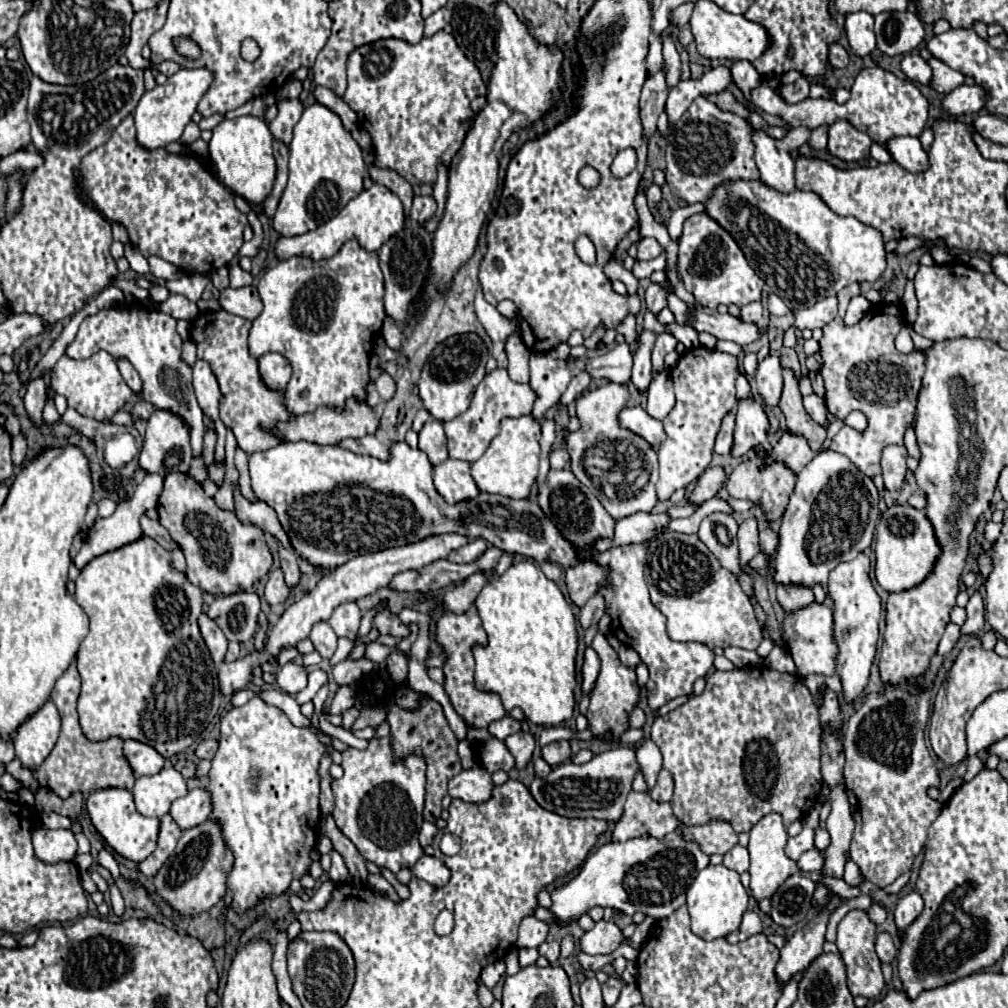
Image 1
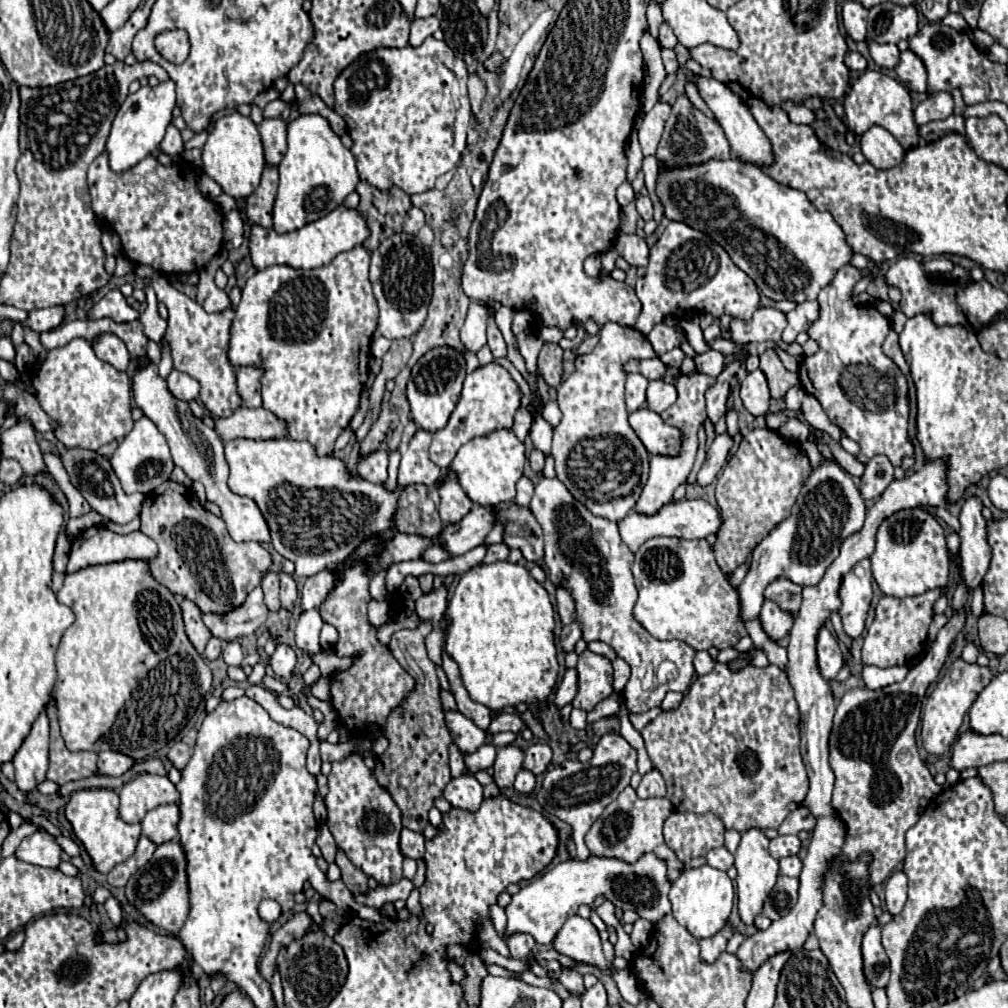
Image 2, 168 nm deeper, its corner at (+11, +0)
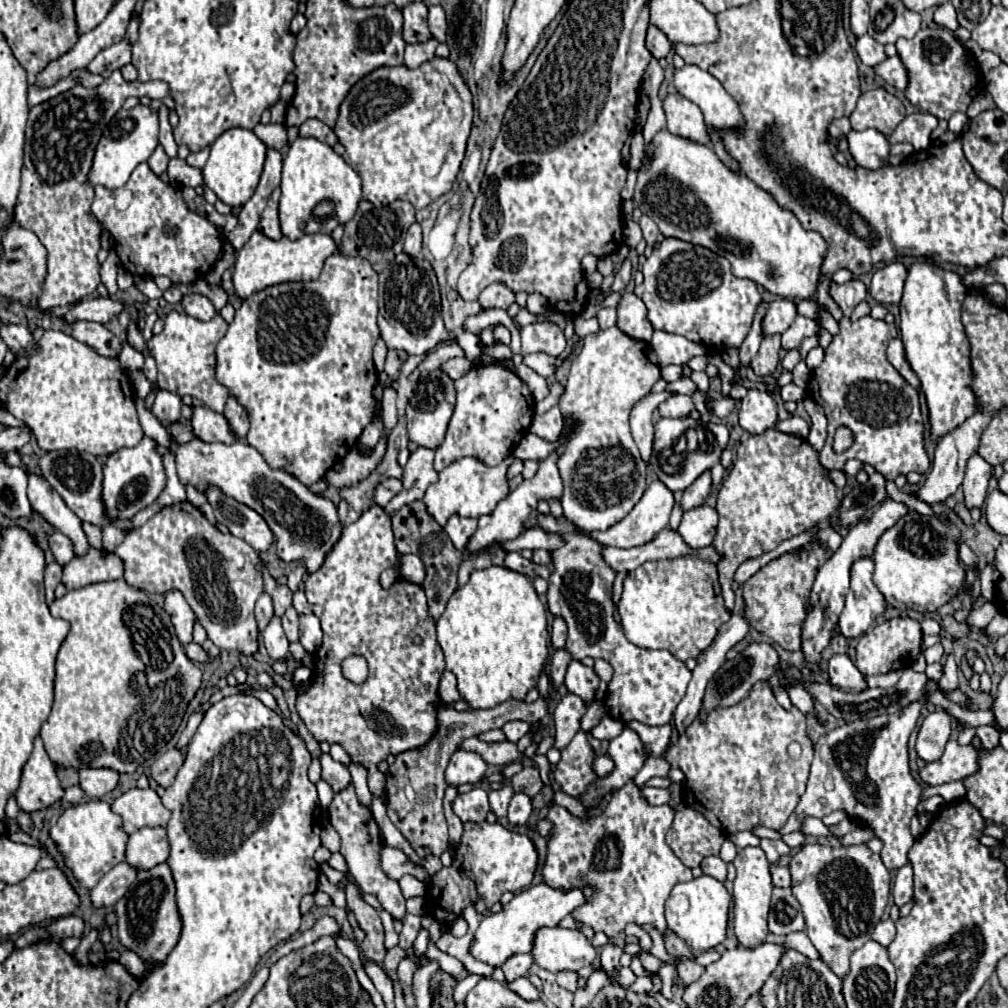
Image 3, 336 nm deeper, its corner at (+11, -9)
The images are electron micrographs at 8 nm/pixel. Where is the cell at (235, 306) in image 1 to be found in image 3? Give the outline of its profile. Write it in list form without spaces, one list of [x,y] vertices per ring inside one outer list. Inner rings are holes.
[[[185,294],[181,298],[181,304],[183,304],[185,314],[189,314],[197,320],[211,320],[217,314],[213,304],[209,302],[209,298],[205,298],[201,294]]]

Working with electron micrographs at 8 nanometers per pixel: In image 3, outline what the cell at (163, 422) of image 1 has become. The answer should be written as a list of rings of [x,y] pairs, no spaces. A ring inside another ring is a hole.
[[[147,436],[133,448],[125,448],[125,450],[117,450],[115,454],[109,454],[103,466],[101,496],[109,518],[131,520],[139,510],[153,504],[157,496],[163,492],[163,488],[165,488],[165,468],[161,456],[155,452],[155,442]]]

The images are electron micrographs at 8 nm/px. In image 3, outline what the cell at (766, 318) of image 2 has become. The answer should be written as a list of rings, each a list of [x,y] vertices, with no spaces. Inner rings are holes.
[[[779,298],[775,302],[771,302],[767,316],[763,318],[763,330],[765,334],[781,334],[785,332],[791,322],[797,316],[797,304],[789,298]]]

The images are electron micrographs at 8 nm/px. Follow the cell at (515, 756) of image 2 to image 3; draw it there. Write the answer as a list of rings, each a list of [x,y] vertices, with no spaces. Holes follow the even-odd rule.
[[[505,782],[505,786],[497,792],[489,792],[489,804],[491,804],[491,810],[497,818],[507,816],[507,806],[509,806],[511,796],[513,796],[513,790],[511,790],[509,782]]]

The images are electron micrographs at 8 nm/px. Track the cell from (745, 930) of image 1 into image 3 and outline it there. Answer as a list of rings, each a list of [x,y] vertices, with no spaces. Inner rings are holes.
[[[687,956],[685,962],[681,962],[681,964],[677,966],[677,976],[679,976],[681,984],[689,986],[691,982],[695,982],[695,980],[701,976],[701,970],[703,970],[703,966],[695,964],[695,962],[693,962],[693,956]]]

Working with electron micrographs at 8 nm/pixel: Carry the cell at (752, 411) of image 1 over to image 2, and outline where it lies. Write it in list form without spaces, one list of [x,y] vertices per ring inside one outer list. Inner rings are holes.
[[[727,431],[715,437],[715,441],[711,443],[711,447],[707,451],[705,463],[703,463],[703,467],[701,467],[699,475],[697,475],[699,485],[709,485],[717,477],[717,473],[721,471],[721,467],[727,461],[727,453],[729,453],[731,445],[733,445],[733,437]]]

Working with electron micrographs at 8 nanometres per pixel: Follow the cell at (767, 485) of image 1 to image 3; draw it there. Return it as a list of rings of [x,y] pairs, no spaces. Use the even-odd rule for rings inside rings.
[[[775,428],[741,440],[737,460],[717,496],[719,526],[713,546],[723,556],[717,570],[725,610],[733,612],[731,582],[741,562],[771,552],[783,540],[831,520],[837,506],[837,486],[829,480],[829,470],[821,466],[819,452],[807,440]]]

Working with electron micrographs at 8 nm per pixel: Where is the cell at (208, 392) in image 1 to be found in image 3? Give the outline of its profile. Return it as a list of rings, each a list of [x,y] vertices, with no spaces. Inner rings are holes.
[[[159,390],[151,412],[163,426],[167,426],[167,424],[171,424],[175,420],[181,420],[181,404],[183,402],[181,402],[179,396],[169,394],[167,390]]]

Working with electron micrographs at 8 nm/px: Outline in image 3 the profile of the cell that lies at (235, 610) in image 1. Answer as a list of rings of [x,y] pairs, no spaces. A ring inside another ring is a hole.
[[[261,594],[261,598],[257,600],[257,606],[255,606],[255,616],[257,616],[257,624],[259,624],[259,630],[263,630],[267,624],[269,624],[269,618],[273,616],[273,600],[269,594]]]

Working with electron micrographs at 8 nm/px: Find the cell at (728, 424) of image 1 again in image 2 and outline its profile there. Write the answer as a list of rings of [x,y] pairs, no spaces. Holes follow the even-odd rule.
[[[739,359],[733,361],[733,363],[729,363],[729,365],[721,371],[721,375],[717,377],[717,385],[713,385],[713,389],[709,389],[709,393],[705,393],[705,397],[707,397],[707,417],[709,417],[709,421],[711,421],[713,425],[715,425],[715,423],[723,417],[723,413],[725,413],[725,405],[727,405],[727,397],[729,397],[729,381],[731,381],[731,377],[737,373],[739,365],[741,365]]]

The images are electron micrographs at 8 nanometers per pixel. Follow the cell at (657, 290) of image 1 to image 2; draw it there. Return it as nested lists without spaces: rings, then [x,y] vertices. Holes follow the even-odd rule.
[[[671,221],[651,247],[647,273],[637,279],[637,297],[643,305],[635,329],[647,335],[665,315],[681,317],[685,313],[711,313],[721,317],[729,313],[733,319],[749,319],[759,307],[757,285],[737,265],[727,251],[709,235],[681,221]]]

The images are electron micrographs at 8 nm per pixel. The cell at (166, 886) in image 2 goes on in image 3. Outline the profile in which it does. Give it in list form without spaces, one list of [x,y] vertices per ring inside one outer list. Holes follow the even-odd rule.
[[[159,864],[153,870],[137,872],[129,892],[115,904],[119,942],[135,952],[143,962],[163,962],[175,948],[181,934],[181,918],[175,904],[175,882],[167,864]]]

